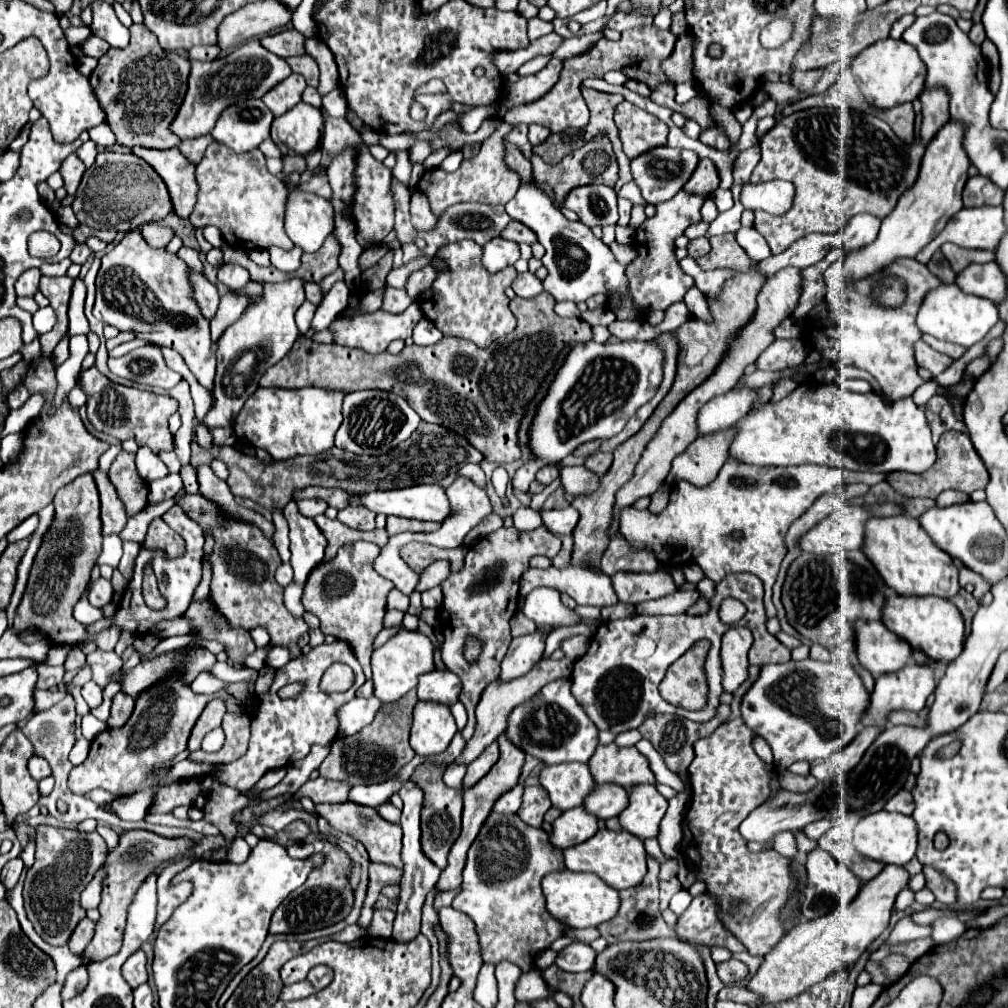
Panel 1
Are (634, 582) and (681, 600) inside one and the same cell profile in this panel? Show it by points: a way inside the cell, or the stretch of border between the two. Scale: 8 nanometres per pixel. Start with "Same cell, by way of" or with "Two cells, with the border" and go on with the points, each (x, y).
Two cells, with the border (635, 606), (639, 605), (640, 603), (643, 603), (644, 601), (661, 599), (666, 595), (671, 595), (673, 592), (676, 592), (677, 590)

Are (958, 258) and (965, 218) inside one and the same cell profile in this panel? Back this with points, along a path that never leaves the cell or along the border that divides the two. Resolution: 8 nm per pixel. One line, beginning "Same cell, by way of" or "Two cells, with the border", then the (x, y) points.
Two cells, with the border (939, 250), (939, 248), (944, 243), (950, 242), (954, 243), (954, 245), (958, 245), (958, 247), (961, 248), (995, 251)

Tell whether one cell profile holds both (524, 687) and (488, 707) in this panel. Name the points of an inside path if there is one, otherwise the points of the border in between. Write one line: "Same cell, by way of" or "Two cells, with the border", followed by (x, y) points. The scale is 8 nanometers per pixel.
Same cell, by way of (505, 696)

